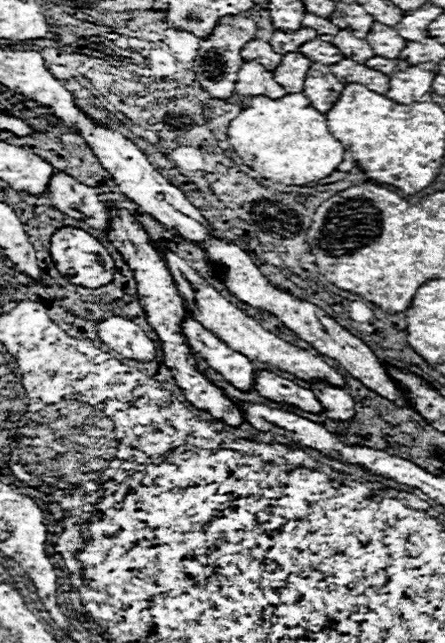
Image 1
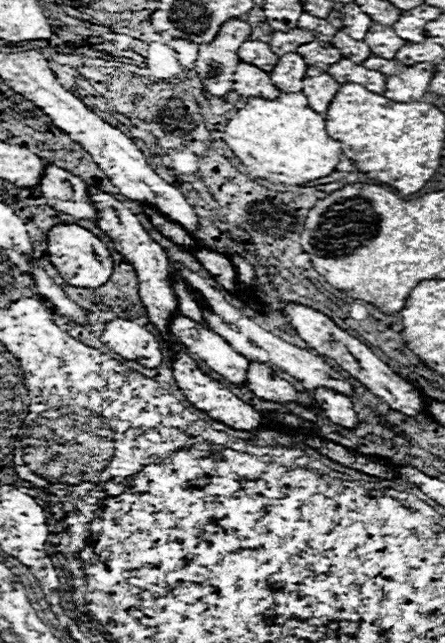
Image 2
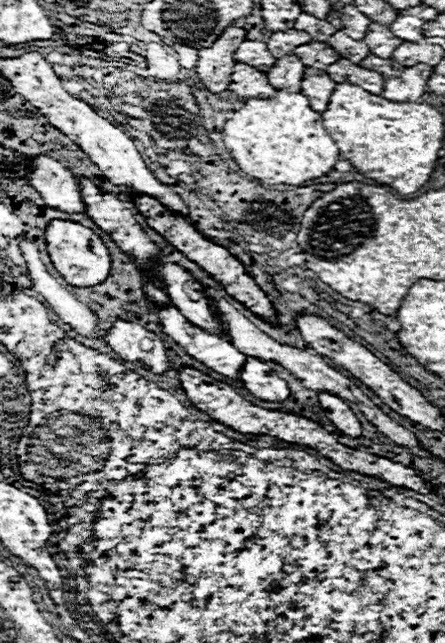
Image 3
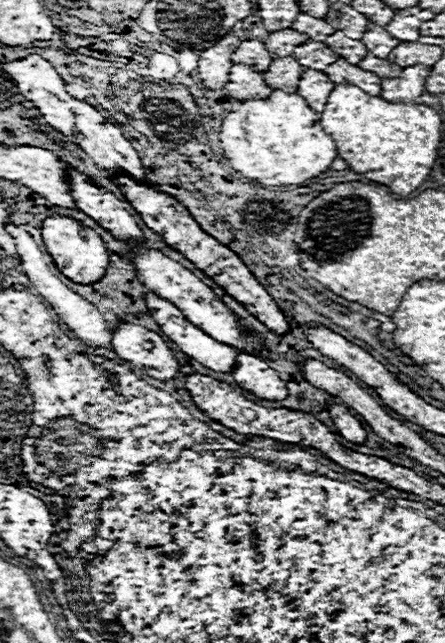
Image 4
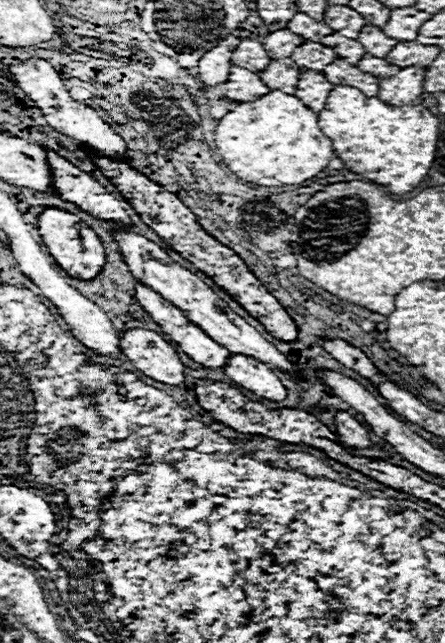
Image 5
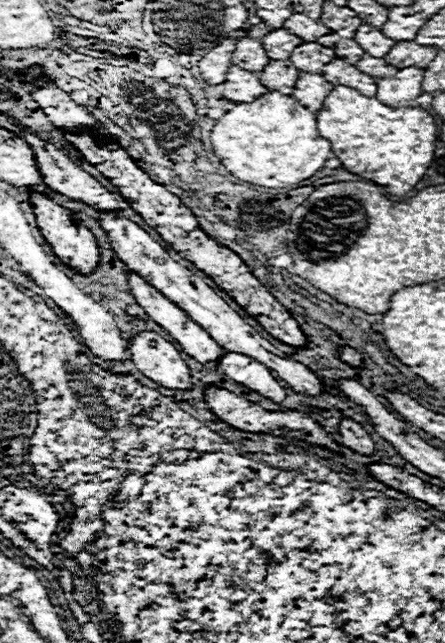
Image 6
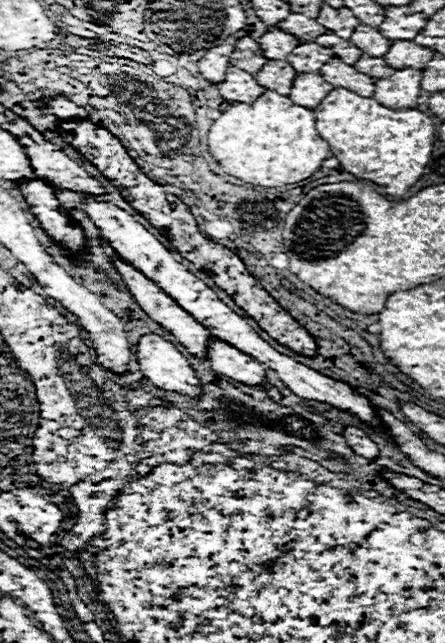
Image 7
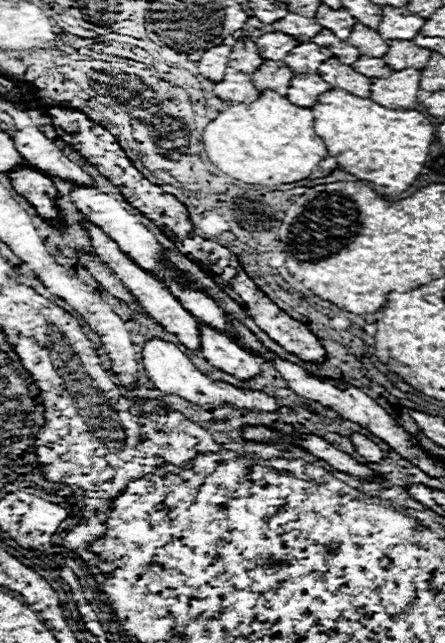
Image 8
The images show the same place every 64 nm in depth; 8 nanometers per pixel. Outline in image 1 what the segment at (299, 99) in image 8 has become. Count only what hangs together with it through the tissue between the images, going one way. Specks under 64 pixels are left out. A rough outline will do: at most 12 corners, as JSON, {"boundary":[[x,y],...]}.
{"boundary":[[312,64],[304,94],[326,114],[342,94],[328,66]]}

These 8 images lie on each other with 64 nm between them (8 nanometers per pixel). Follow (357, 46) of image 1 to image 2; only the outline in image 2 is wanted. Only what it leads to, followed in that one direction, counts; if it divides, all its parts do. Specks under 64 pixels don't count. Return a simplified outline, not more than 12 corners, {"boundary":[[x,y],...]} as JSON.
{"boundary":[[342,30],[330,44],[344,58],[362,64],[372,54],[364,40],[352,40]]}

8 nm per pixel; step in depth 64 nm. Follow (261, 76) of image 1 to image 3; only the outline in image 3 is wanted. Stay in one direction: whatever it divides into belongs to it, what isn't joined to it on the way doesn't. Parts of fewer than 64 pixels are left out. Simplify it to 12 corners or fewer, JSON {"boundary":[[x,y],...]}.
{"boundary":[[234,64],[228,90],[240,100],[270,98],[276,88],[264,72]]}

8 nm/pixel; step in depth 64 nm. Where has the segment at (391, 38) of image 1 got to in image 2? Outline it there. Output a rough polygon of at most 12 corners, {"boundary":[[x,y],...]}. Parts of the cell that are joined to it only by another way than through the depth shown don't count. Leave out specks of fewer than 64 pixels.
{"boundary":[[372,24],[364,42],[374,56],[394,58],[406,44],[390,26]]}

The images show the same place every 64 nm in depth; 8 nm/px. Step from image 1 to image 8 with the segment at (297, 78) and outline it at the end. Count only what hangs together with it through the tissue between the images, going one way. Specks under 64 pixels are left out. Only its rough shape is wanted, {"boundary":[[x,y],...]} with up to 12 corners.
{"boundary":[[264,60],[250,76],[258,90],[286,96],[292,80],[284,62]]}

